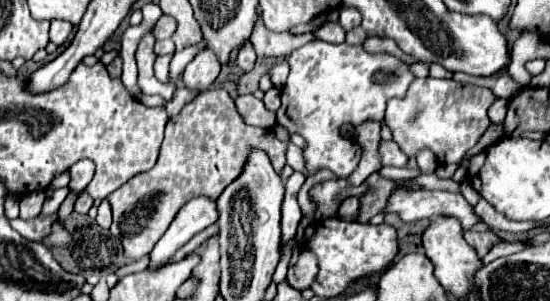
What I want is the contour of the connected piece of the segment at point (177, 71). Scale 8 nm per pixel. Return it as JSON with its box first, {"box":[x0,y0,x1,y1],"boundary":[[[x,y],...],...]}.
{"box":[168,44,200,86],"boundary":[[[200,44],[188,46],[188,48],[184,48],[182,52],[174,52],[174,58],[172,58],[172,62],[170,62],[170,78],[168,78],[168,84],[172,84],[172,86],[178,84],[178,80],[180,80],[180,76],[182,76],[184,68],[186,68],[186,64],[188,64],[198,52],[200,52]]]}

